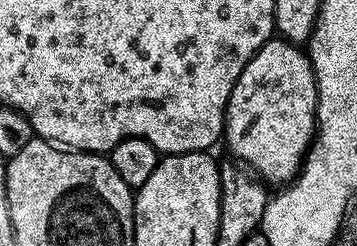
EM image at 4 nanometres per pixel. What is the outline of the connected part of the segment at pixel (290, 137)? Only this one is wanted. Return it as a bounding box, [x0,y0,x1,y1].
[222,38,317,186]

